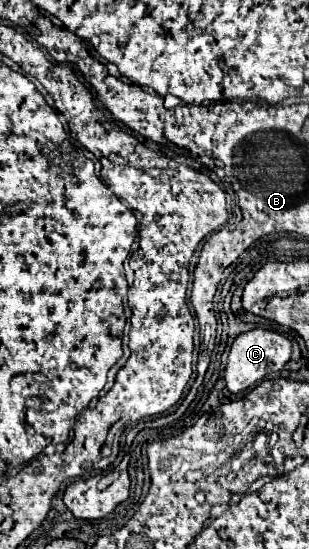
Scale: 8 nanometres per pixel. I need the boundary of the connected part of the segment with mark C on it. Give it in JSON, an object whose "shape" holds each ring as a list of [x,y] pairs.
{"shape":[[[251,329],[247,333],[237,335],[235,341],[233,341],[233,345],[231,345],[227,367],[225,367],[227,389],[231,393],[247,391],[255,383],[259,383],[267,373],[279,371],[289,361],[289,357],[291,357],[291,341],[287,337],[275,333],[275,331],[269,331],[269,329]]]}

